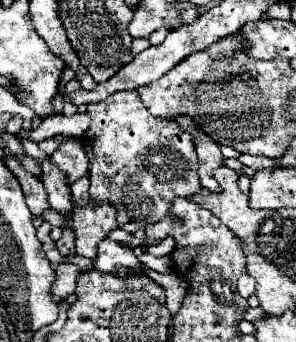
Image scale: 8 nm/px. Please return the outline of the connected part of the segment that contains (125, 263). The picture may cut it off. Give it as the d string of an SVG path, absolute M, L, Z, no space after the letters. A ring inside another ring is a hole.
M105 239L105 243L101 243L97 259L93 261L95 269L103 271L103 273L115 273L117 267L127 267L133 271L133 275L145 275L145 265L137 259L137 255L133 253L131 247L123 247L117 241Z

